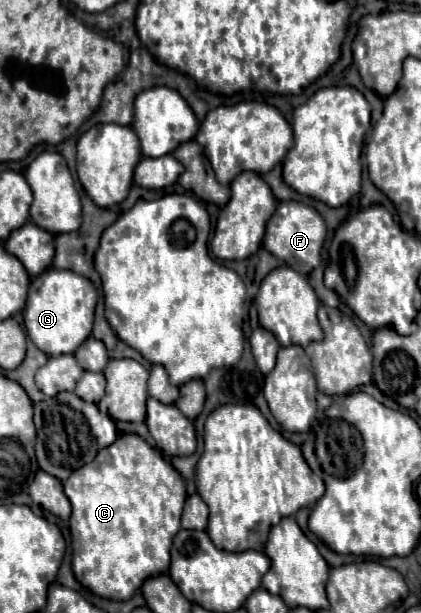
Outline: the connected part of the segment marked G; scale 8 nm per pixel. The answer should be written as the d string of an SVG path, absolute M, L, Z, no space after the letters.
M48 268L32 278L24 308L24 328L27 336L48 356L72 354L90 334L94 322L98 292L94 284L72 270Z

